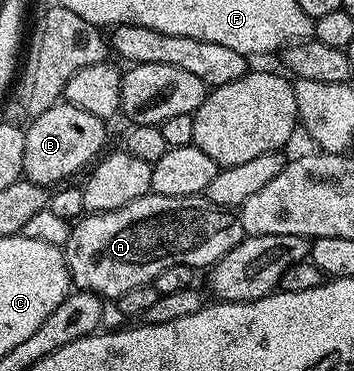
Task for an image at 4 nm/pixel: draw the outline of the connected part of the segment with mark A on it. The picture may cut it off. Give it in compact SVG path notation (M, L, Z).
M151 193L115 211L83 214L71 227L74 228L71 229L70 236L67 237L66 243L64 242L64 254L66 256L66 264L70 270L70 282L77 290L94 291L106 301L118 300L121 295L128 293L128 289L136 289L136 285L153 283L156 276L160 273L164 273L164 269L168 269L168 265L188 265L195 269L201 269L201 267L203 267L203 269L209 269L213 267L214 264L219 263L232 249L236 249L236 245L241 243L244 238L241 218L239 218L233 210L212 205L212 201L208 201L205 194L168 197L167 195L155 195Z

